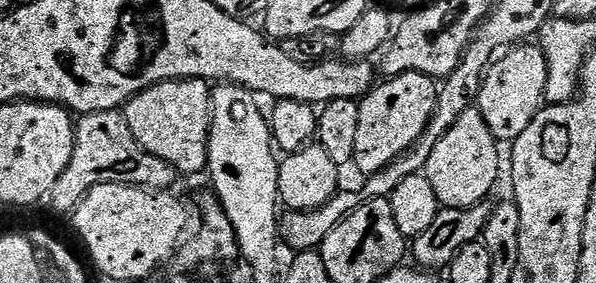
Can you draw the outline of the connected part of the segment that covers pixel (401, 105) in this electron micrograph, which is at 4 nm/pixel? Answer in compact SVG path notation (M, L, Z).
M408 71L378 82L360 100L359 129L355 136L353 163L368 177L396 161L416 143L436 111L438 84L430 75Z

